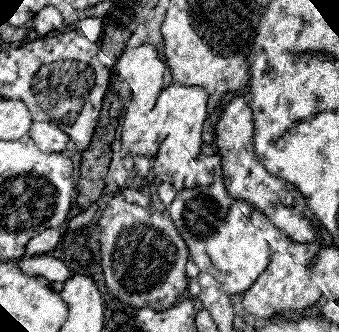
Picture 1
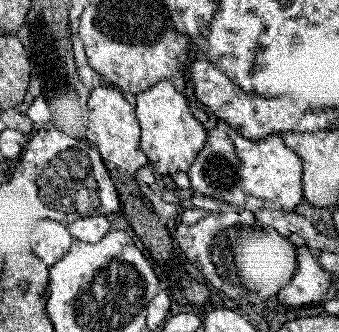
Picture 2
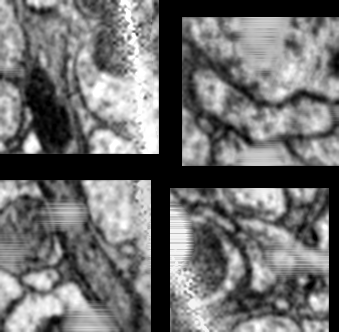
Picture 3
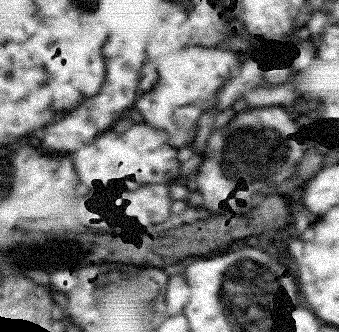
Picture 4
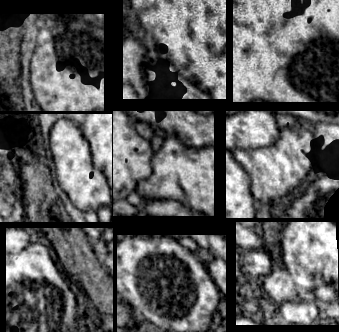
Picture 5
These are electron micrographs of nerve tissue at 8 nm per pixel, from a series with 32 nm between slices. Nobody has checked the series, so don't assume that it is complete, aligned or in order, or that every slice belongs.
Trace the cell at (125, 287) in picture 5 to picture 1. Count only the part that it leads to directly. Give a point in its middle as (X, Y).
(144, 254)

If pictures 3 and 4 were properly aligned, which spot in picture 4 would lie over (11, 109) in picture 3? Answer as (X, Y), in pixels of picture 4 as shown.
(28, 287)

